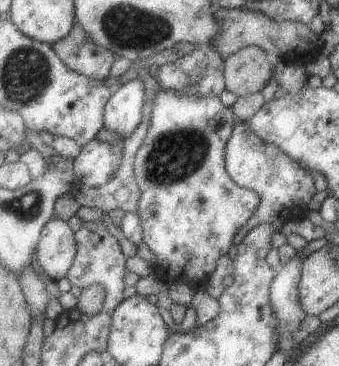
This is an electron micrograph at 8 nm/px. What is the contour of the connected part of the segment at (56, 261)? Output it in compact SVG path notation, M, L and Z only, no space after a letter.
M53 218L45 225L37 260L53 281L66 278L78 253L76 233L67 221Z

